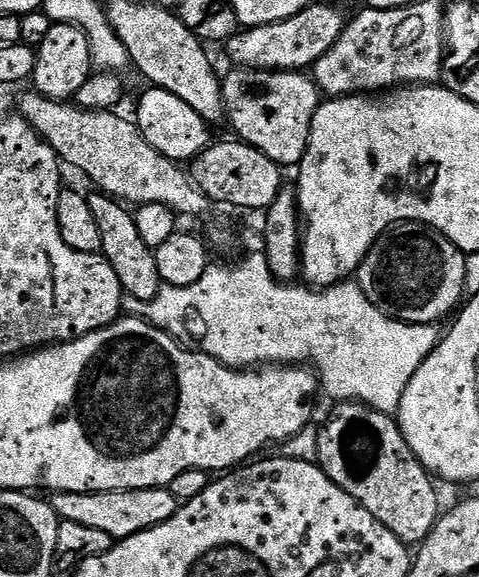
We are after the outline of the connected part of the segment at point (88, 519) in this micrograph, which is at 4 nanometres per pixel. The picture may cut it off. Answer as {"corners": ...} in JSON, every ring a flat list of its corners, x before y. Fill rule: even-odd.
{"corners":[[161,486,140,490,110,490,100,494,55,492,50,495,49,501,62,521,85,524,85,528,98,528,100,532,109,532,109,536,116,540,128,538,137,532,145,532,157,524,165,524,181,505,180,499,176,498,170,489]]}

